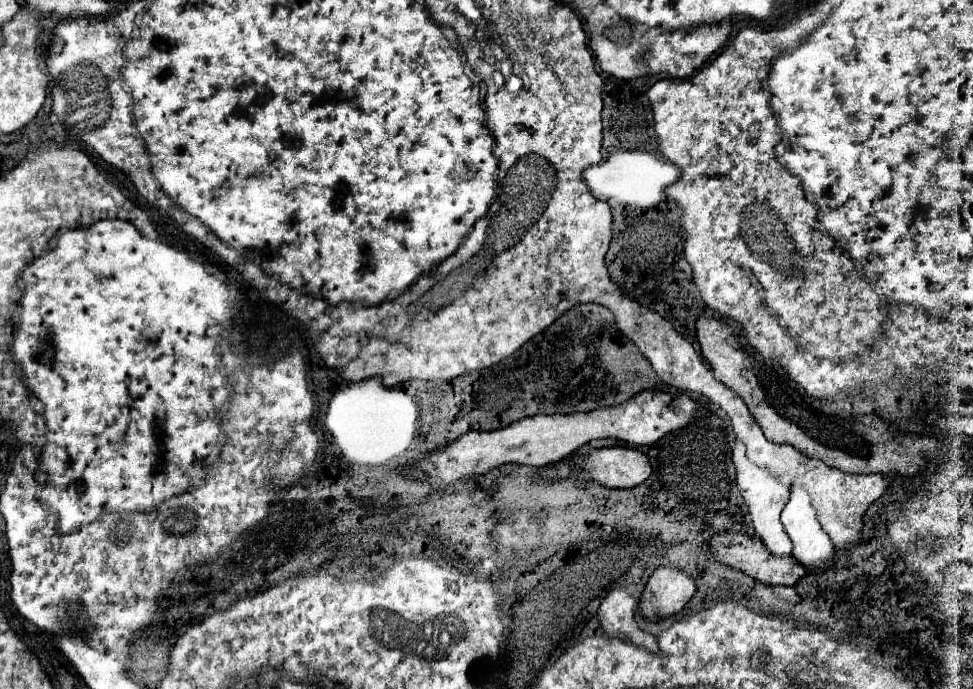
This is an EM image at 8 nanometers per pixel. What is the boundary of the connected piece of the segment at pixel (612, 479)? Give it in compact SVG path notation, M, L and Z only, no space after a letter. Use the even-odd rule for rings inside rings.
M606 447L592 451L582 459L580 469L584 469L598 483L618 489L636 487L652 473L648 457L636 449L626 447Z

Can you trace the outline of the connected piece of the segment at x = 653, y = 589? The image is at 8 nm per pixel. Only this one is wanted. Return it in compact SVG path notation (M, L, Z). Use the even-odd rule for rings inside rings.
M658 567L650 575L646 589L640 597L640 611L648 619L658 621L662 617L678 613L690 601L694 591L694 581L682 569Z

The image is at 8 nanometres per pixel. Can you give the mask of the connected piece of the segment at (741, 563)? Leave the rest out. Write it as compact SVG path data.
M724 533L724 535L716 535L712 541L712 551L714 551L714 557L730 567L736 567L744 573L748 573L750 577L758 579L760 583L766 583L766 585L790 585L794 587L796 581L800 577L804 577L806 573L810 573L804 565L800 565L792 555L786 555L786 557L778 557L774 553L770 553L766 549L766 545L758 539L758 537L746 537L746 535L740 535L740 533Z

